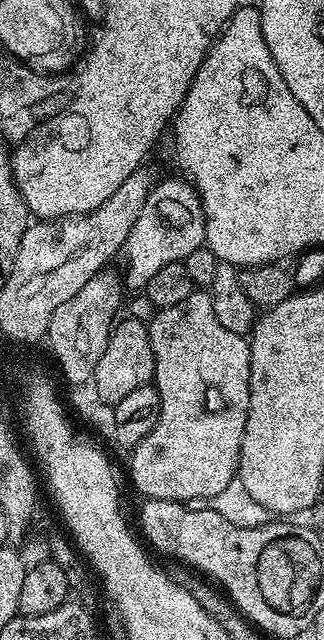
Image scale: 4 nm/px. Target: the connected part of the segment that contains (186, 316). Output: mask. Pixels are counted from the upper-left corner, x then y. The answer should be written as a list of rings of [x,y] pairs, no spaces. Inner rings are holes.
[[[196,291],[189,295],[189,299],[177,303],[174,307],[165,307],[158,310],[148,324],[149,343],[153,343],[153,359],[155,360],[155,376],[153,384],[161,399],[161,415],[157,419],[157,427],[137,443],[135,449],[130,450],[131,457],[131,481],[135,489],[147,499],[165,499],[166,501],[181,501],[184,503],[199,503],[204,499],[217,495],[217,491],[227,486],[230,481],[236,480],[239,472],[239,452],[241,451],[241,439],[245,435],[245,423],[249,415],[249,375],[251,374],[251,347],[248,338],[242,333],[228,331],[217,319],[213,311],[213,299],[210,292]]]

